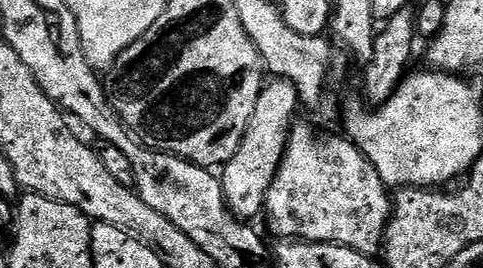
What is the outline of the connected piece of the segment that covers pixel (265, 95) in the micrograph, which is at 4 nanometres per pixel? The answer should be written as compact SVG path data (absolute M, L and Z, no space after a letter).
M273 78L271 82L265 82L261 86L258 105L254 105L254 117L250 117L242 145L238 145L238 153L230 157L230 161L224 164L218 175L228 210L240 221L252 221L259 211L261 214L265 210L268 190L288 148L288 134L292 132L292 124L298 119L296 107L301 106L300 95L290 81Z

